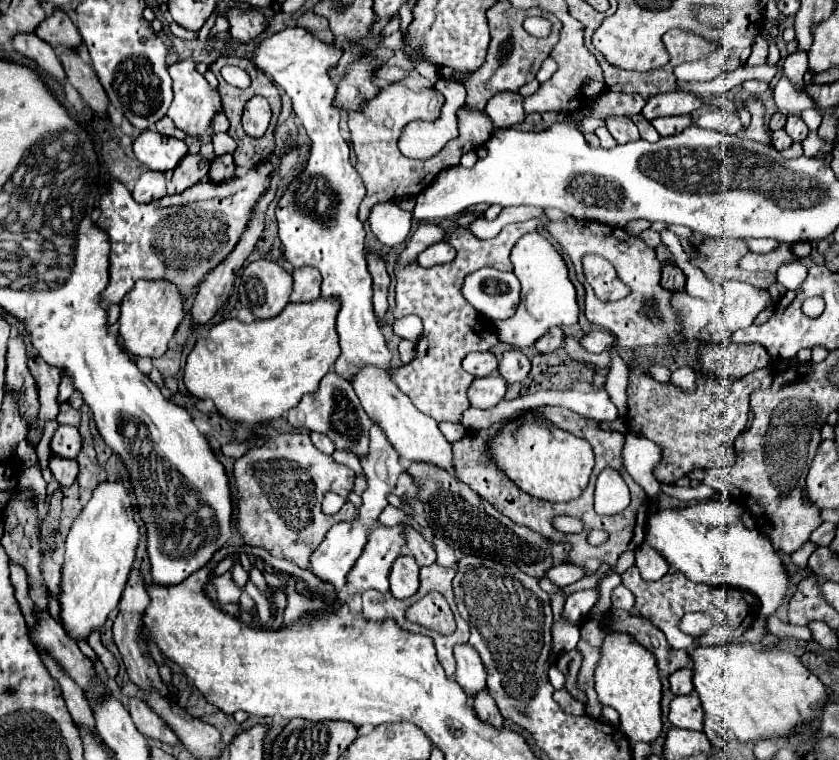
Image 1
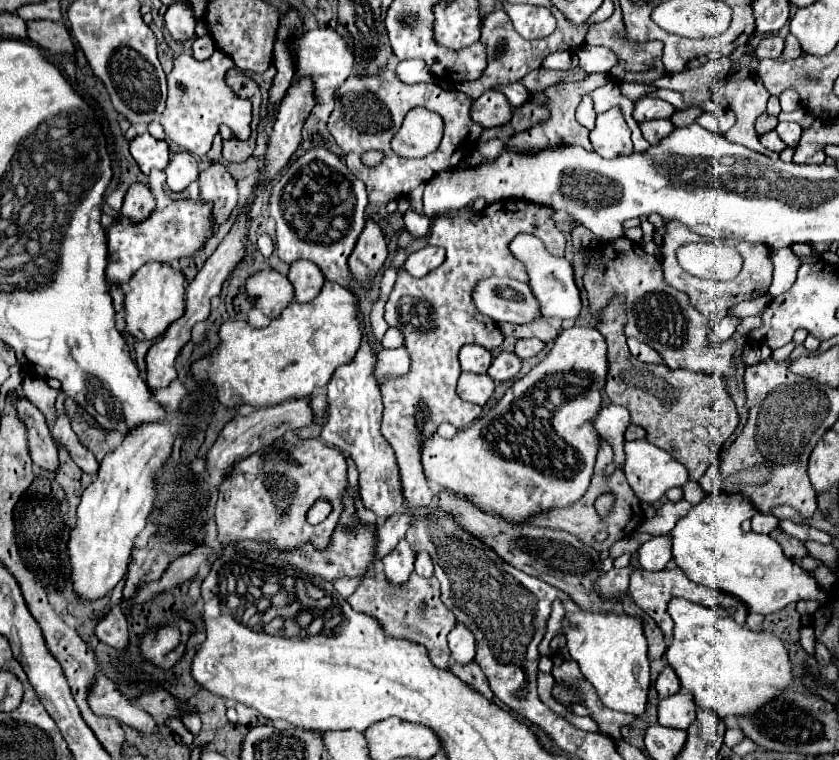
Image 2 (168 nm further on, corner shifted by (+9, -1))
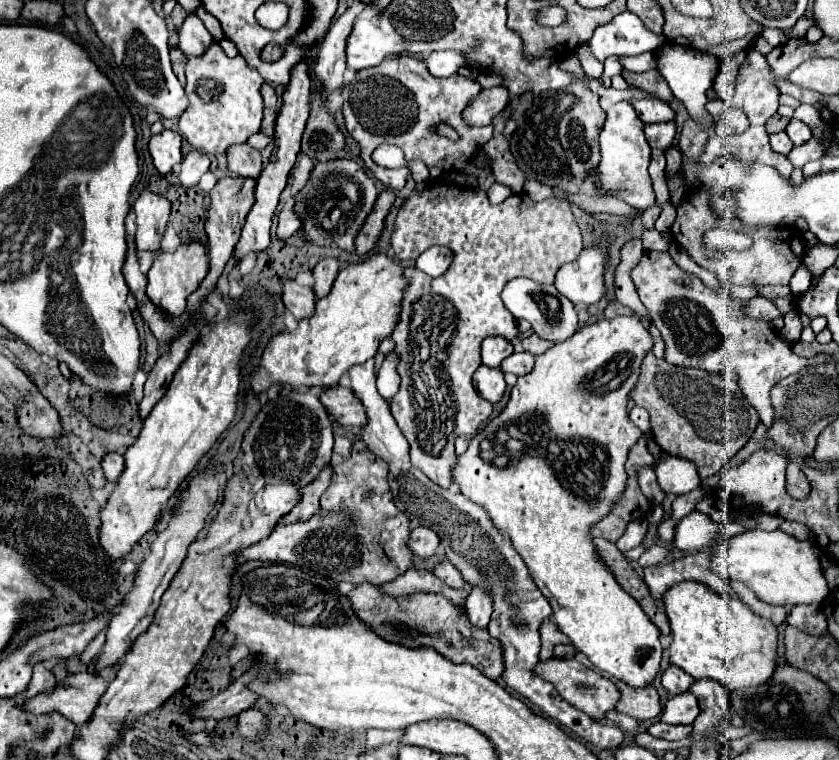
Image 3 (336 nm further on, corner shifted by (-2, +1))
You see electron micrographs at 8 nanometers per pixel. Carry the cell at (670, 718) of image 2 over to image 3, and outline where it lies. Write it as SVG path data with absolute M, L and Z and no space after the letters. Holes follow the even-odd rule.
M684 692L666 700L664 710L660 714L660 722L664 724L692 724L698 716L698 700L692 692Z

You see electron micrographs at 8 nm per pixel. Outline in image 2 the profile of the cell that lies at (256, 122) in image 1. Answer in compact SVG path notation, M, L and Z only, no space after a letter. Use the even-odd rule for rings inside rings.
M215 50L213 56L203 62L197 62L189 54L181 54L175 60L173 70L167 74L169 96L165 112L161 114L161 126L165 128L169 140L197 158L209 152L211 142L219 132L219 124L229 126L239 140L247 140L251 136L251 102L235 98L233 92L229 92L229 86L223 82L225 72L233 66L233 60L221 50Z

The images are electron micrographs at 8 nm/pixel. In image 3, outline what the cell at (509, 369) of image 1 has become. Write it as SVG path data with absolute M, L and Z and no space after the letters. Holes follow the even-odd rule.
M514 352L500 364L502 372L512 372L516 376L524 376L532 372L532 368L534 368L534 356L530 352Z

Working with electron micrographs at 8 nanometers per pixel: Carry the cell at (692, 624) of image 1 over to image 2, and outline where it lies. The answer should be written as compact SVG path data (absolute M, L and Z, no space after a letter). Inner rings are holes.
M675 598L669 602L667 612L671 614L675 628L673 628L673 642L665 652L669 666L675 670L681 686L693 694L693 700L699 708L715 710L721 720L727 716L749 716L755 714L759 708L769 704L777 694L793 684L793 670L791 660L781 644L781 640L769 632L753 632L747 626L739 626L723 608L707 608L697 606L685 598Z

